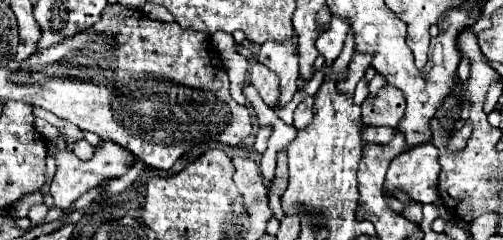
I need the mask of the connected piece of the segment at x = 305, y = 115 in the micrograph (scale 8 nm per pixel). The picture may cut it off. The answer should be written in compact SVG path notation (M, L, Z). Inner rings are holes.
M306 96L300 104L298 104L298 108L294 110L294 126L296 126L296 130L302 130L302 128L306 128L306 124L310 124L310 120L312 120L312 104L314 104L314 98L312 96Z

